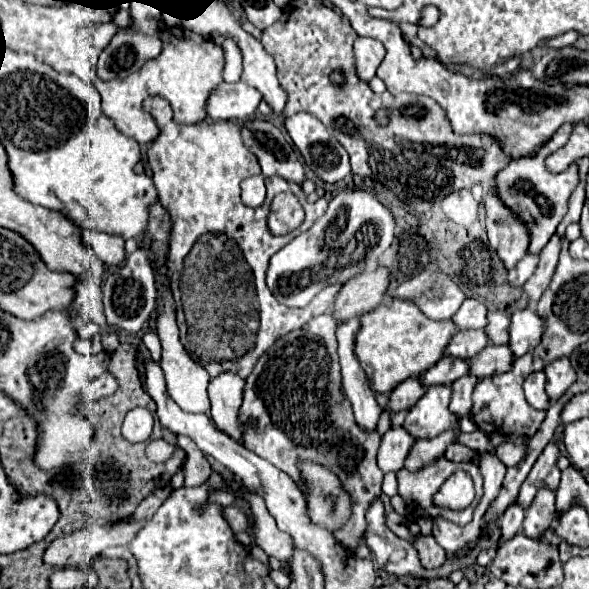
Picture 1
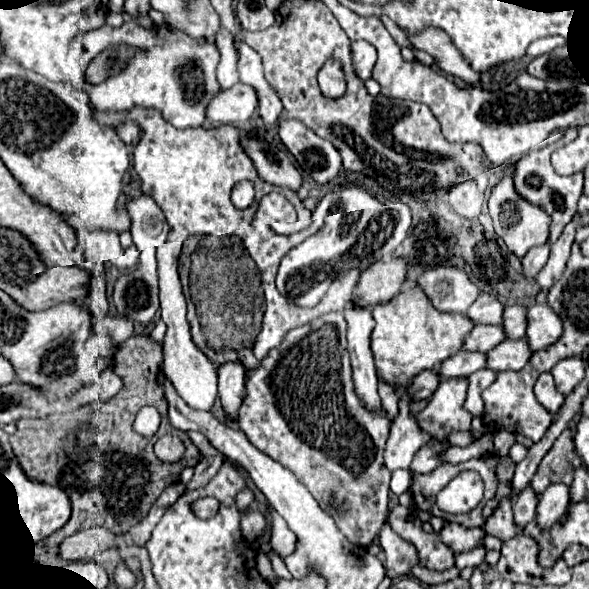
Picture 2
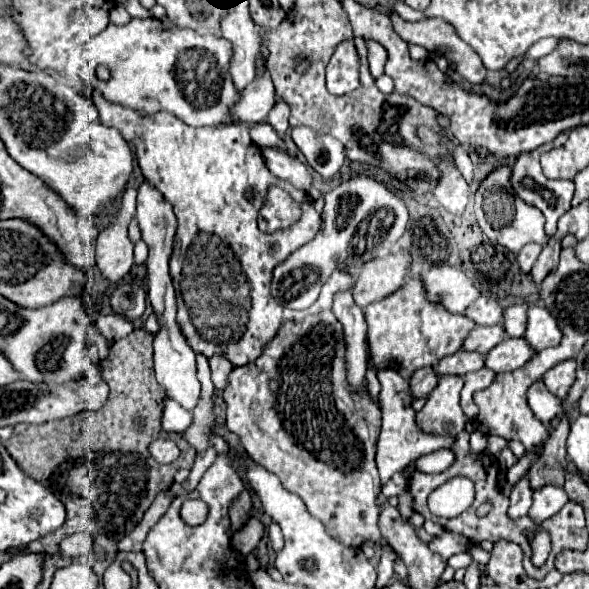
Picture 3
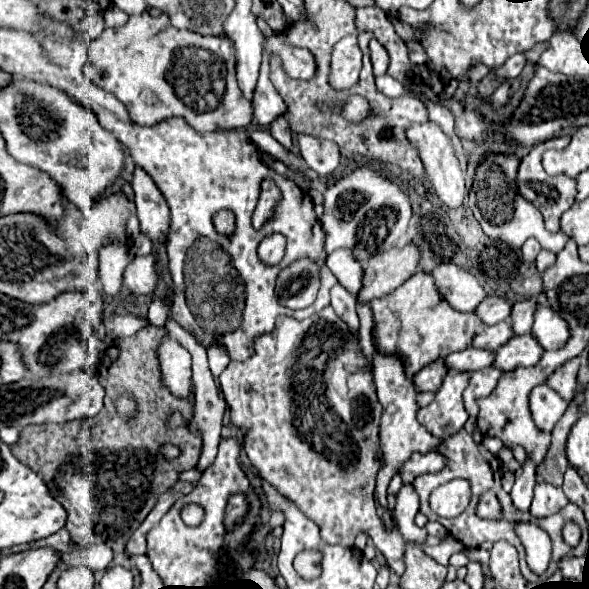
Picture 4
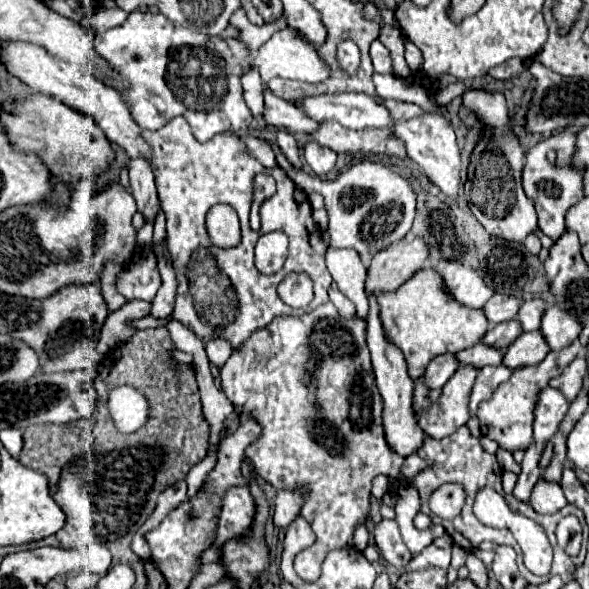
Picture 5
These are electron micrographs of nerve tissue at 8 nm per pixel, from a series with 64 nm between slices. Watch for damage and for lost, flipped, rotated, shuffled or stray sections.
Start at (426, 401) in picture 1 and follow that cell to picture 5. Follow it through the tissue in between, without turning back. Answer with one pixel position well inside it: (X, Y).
(451, 412)

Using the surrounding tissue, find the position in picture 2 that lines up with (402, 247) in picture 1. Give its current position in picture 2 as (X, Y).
(411, 244)

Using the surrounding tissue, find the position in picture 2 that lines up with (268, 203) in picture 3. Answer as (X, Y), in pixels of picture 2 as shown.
(259, 206)

